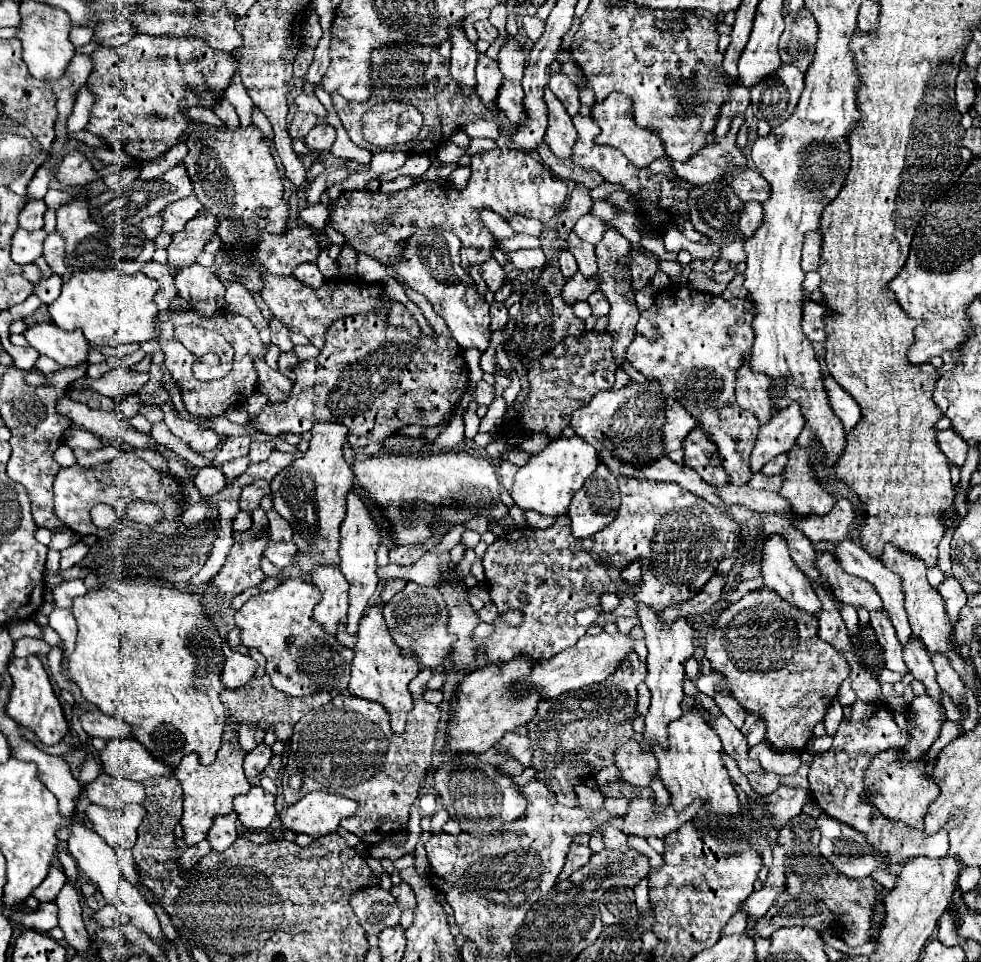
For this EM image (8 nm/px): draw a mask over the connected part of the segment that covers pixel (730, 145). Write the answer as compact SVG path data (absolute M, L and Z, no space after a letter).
M744 114L732 118L730 132L726 138L716 138L714 146L706 146L696 156L690 156L686 162L672 162L672 172L690 184L708 184L722 180L732 166L744 168L746 158L736 146L736 136L745 121Z

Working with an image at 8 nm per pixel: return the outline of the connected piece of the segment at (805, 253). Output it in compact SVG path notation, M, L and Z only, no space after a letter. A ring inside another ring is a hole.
M818 230L808 232L804 250L802 250L802 268L804 272L814 272L820 266L820 254L822 254L822 234Z

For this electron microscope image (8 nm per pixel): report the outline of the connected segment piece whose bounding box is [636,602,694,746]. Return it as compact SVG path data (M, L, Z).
M640 602L636 604L636 614L638 614L638 620L644 628L644 638L646 638L646 646L648 646L646 686L652 692L652 704L650 704L648 714L646 714L644 740L650 744L660 742L662 746L666 746L666 738L668 738L666 724L682 716L684 662L694 654L694 644L692 644L694 628L690 626L690 622L686 618L678 618L674 622L664 622L660 612L656 612L648 604L640 604Z

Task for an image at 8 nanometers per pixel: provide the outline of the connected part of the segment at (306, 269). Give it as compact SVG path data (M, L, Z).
M314 262L300 264L292 274L308 288L320 288L320 284L324 284L324 278L322 278L322 274Z

